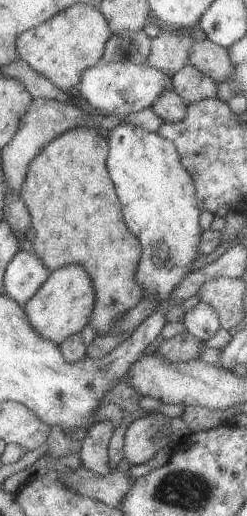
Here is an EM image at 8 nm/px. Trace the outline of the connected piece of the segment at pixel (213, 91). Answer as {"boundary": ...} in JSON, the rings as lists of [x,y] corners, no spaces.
{"boundary":[[[189,63],[173,76],[171,86],[188,103],[217,99],[217,83]]]}

